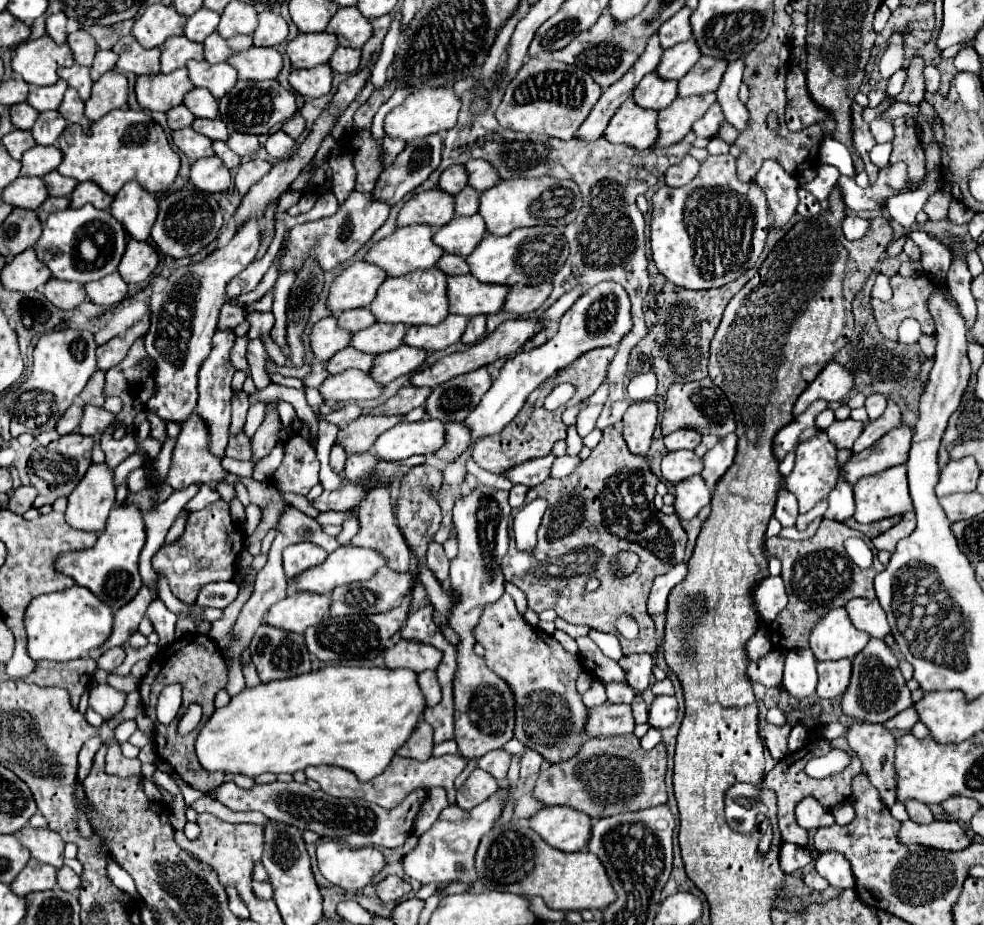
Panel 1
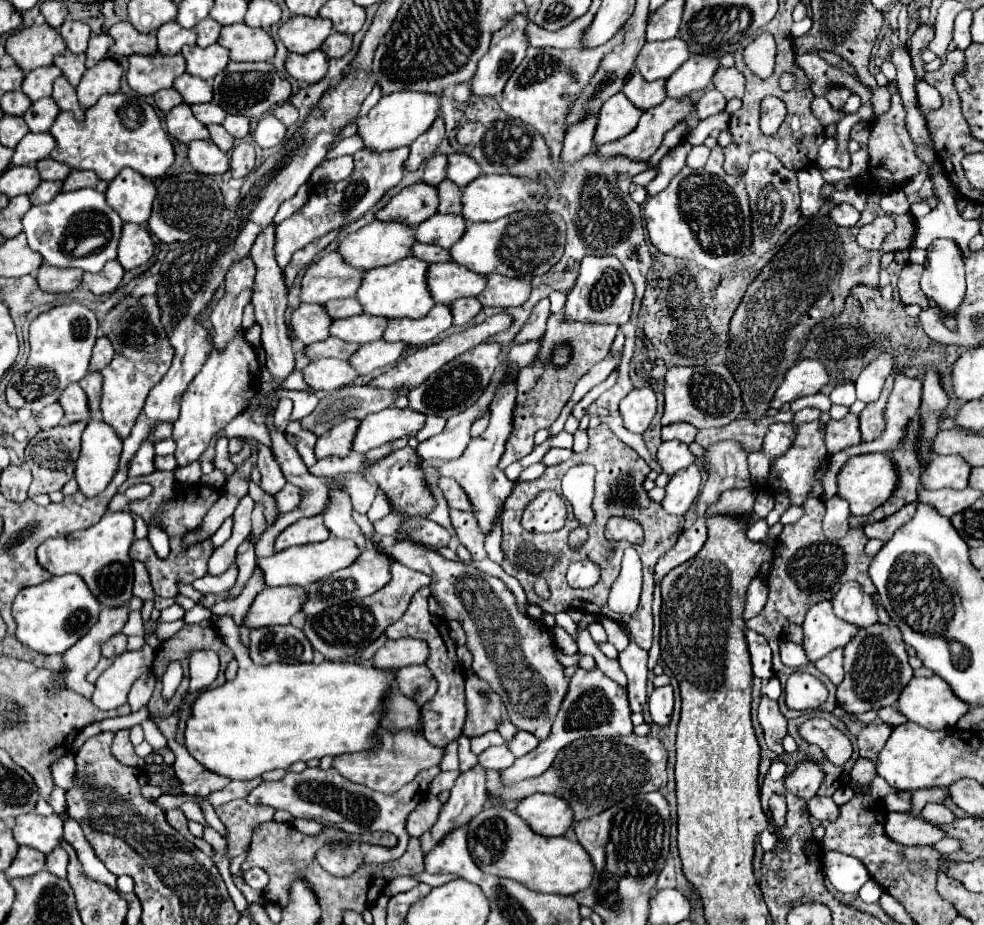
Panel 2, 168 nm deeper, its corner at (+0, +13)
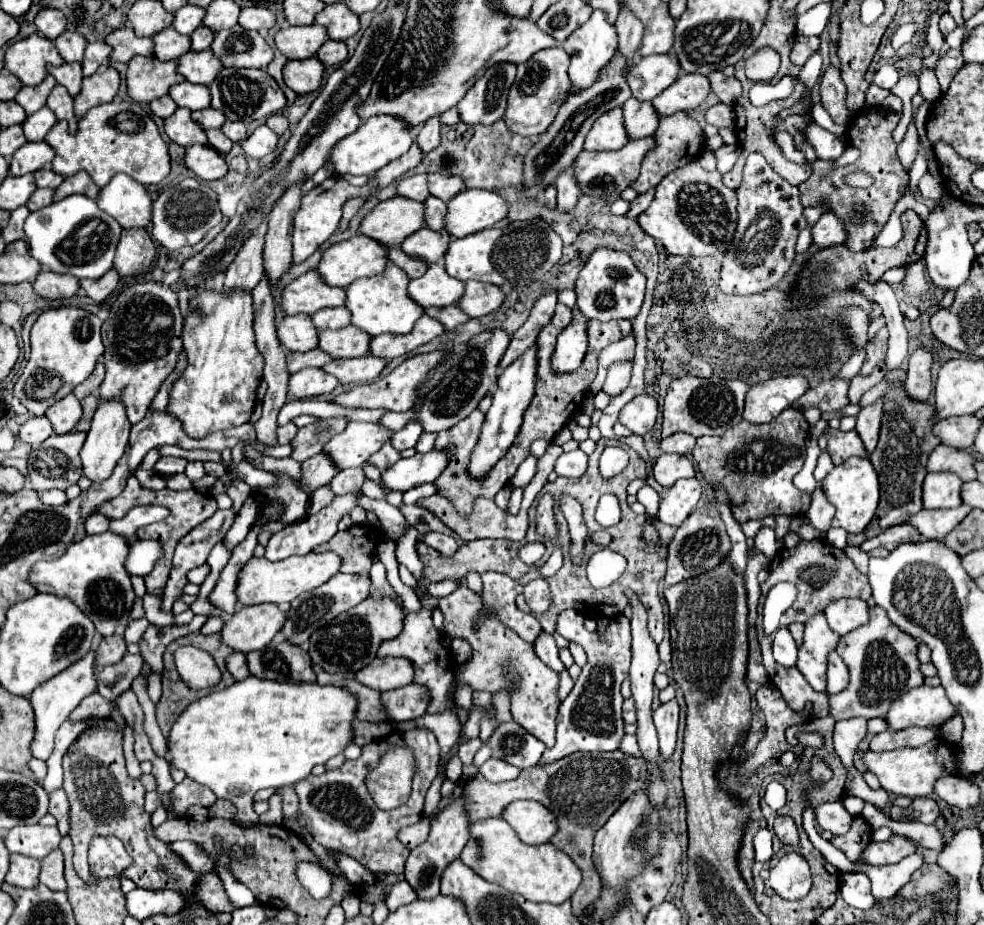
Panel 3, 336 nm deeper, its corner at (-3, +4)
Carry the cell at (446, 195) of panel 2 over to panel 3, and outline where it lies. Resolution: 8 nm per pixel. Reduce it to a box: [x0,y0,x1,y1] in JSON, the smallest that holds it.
[425,197,447,231]

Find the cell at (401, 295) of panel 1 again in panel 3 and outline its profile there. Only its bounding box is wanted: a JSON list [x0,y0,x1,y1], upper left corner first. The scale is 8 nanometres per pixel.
[345,263,425,335]

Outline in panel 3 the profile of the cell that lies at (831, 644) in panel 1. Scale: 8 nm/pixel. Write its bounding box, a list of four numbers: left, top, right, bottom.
[797,613,839,691]

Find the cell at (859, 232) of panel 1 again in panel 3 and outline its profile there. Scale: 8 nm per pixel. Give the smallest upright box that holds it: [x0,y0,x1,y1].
[813,213,849,247]

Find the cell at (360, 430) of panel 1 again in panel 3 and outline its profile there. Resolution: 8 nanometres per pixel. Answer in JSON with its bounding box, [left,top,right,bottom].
[299,453,339,493]

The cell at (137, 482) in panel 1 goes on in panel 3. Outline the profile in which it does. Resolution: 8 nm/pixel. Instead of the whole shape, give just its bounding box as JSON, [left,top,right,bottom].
[167,473,191,491]

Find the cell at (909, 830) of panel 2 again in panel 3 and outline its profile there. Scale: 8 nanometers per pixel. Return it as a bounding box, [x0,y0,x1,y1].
[863,835,917,865]

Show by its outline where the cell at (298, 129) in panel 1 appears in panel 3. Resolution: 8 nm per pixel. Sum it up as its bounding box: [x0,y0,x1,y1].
[267,113,289,135]

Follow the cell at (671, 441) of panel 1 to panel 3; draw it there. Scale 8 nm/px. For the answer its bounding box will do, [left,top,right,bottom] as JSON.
[661,433,695,455]

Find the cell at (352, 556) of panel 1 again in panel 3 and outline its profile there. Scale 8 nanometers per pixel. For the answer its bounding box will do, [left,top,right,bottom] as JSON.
[237,551,341,605]

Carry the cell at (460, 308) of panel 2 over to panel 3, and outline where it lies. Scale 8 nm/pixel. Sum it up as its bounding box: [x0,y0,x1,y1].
[425,305,469,331]

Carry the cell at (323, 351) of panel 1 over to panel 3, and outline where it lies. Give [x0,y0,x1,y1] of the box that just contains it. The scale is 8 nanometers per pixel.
[277,315,319,351]

